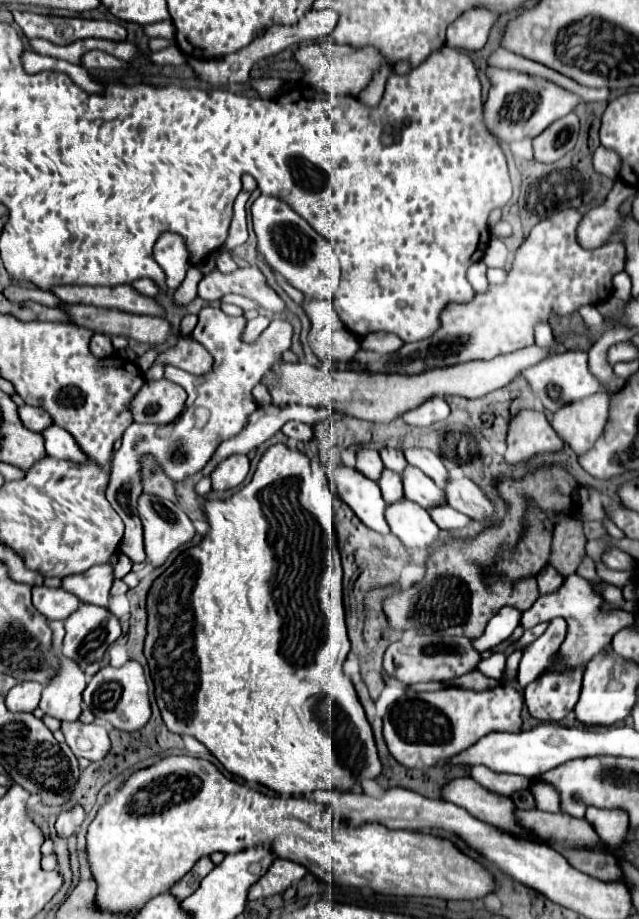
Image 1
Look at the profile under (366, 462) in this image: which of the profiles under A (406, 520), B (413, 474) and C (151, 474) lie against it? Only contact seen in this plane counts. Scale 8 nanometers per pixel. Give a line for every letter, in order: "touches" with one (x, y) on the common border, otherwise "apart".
A: apart
B: apart
C: apart

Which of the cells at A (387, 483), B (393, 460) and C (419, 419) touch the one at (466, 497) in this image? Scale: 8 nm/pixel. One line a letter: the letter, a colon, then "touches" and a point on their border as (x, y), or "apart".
A: apart
B: apart
C: apart

